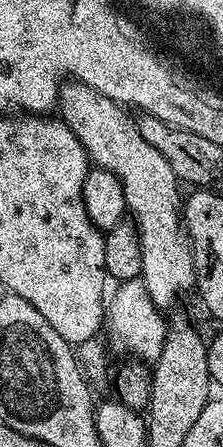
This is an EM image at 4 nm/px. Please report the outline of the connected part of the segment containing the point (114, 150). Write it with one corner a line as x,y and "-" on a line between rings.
76,80
62,82
61,91
57,94
56,109
59,111
61,121
69,125
71,132
75,132
79,144
83,144
83,148
89,153
90,163
115,175
123,188
126,211
131,215
141,241
140,281
145,283
151,300
159,308
175,305
180,294
194,289
197,277
193,267
193,248
183,225
183,194
177,191
179,180
171,164
167,164
167,160
163,160
160,152
155,152
155,148
151,148
151,144
147,144
143,136
139,136
134,115
126,107
103,96
103,92
95,92
95,88
87,84

